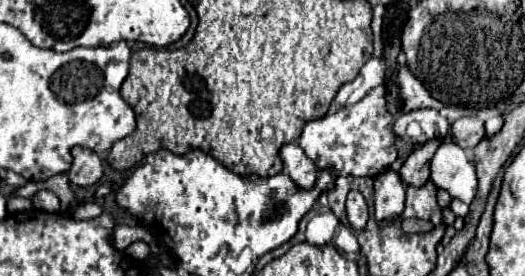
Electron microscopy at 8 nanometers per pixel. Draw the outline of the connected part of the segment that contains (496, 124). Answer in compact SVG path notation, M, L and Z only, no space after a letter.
M496 115L496 117L490 117L488 121L486 121L486 133L484 133L484 139L490 139L492 135L496 135L500 129L502 129L502 125L504 125L504 119L502 119L502 115Z

